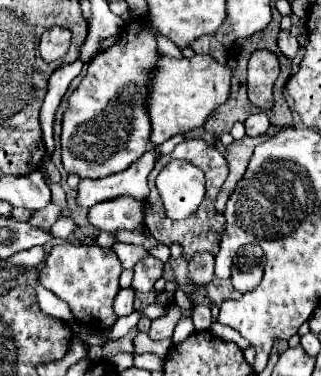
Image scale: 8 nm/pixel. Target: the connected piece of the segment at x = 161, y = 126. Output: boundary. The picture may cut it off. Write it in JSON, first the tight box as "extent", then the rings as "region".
{"extent":[147,54,231,146],"region":[[[161,54],[151,78],[151,96],[147,96],[147,114],[151,116],[151,144],[159,146],[175,134],[185,134],[203,126],[207,116],[227,102],[231,90],[231,70],[217,64],[207,54],[193,58],[171,58]]]}

